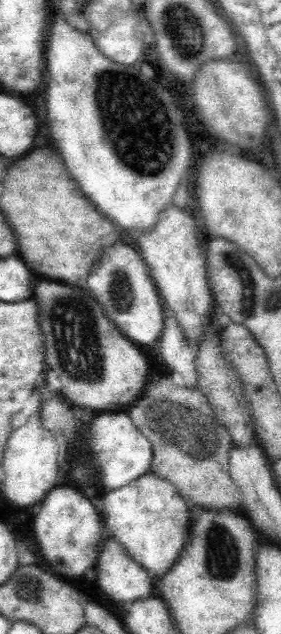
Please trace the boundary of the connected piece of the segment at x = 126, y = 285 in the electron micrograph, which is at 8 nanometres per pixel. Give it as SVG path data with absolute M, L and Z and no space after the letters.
M115 244L105 248L101 260L89 270L83 286L129 340L137 344L158 343L164 329L164 305L136 246Z

